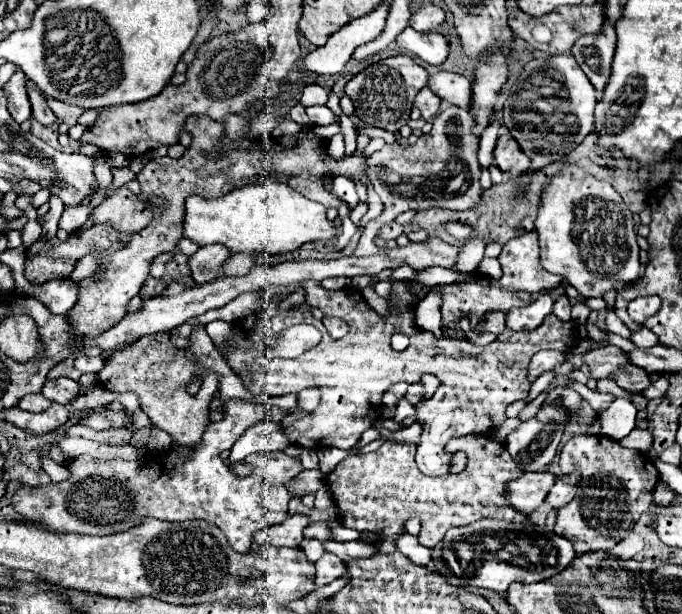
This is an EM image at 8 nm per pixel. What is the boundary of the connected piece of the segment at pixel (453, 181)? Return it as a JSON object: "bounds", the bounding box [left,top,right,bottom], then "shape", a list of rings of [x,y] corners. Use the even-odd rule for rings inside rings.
{"bounds":[354,105,482,257],"shape":[[[448,105],[434,119],[430,133],[418,137],[414,145],[386,145],[384,149],[368,157],[366,175],[372,181],[376,193],[380,195],[384,211],[380,217],[366,224],[354,256],[365,257],[380,252],[382,249],[374,243],[378,227],[394,221],[404,211],[422,211],[428,207],[466,211],[480,203],[482,169],[476,159],[480,139],[472,137],[472,129],[468,129],[468,125],[472,125],[472,121],[468,121],[468,111]]]}

